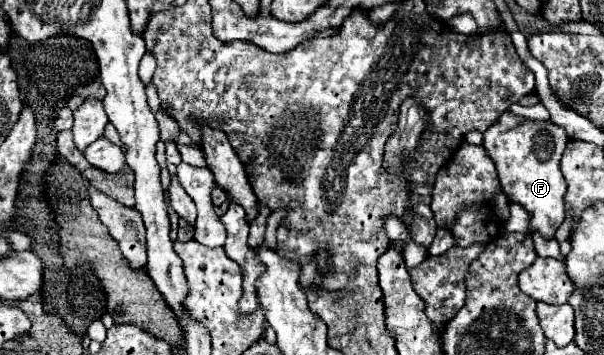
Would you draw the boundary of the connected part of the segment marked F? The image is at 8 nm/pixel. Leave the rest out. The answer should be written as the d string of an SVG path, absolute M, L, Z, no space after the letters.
M510 111L502 113L494 125L490 125L490 129L484 131L484 147L490 155L490 159L494 161L496 169L498 169L498 177L502 183L502 189L506 193L506 197L514 203L524 205L534 217L532 217L532 231L540 231L544 237L554 237L554 231L562 225L564 221L564 193L566 193L566 181L560 173L560 157L566 149L568 143L568 133L552 123L552 121L532 121L528 117L518 117Z

